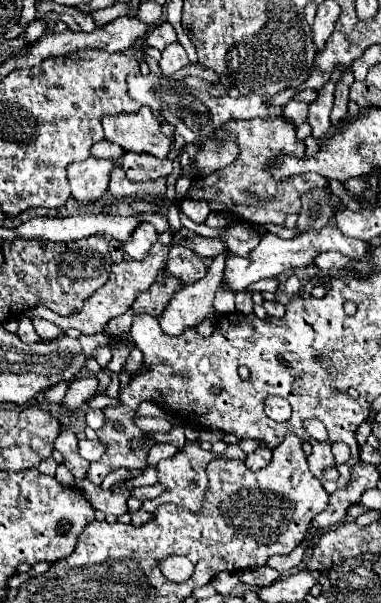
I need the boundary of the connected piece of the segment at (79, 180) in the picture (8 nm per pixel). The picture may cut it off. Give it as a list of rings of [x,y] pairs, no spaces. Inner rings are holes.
[[[88,157],[86,161],[72,163],[66,171],[74,199],[84,203],[100,199],[108,189],[110,173],[114,167],[116,167],[114,161],[96,159],[96,157]]]

